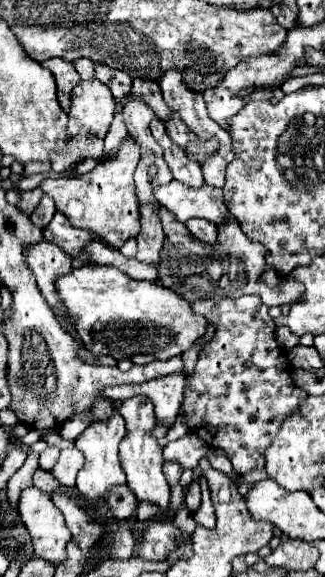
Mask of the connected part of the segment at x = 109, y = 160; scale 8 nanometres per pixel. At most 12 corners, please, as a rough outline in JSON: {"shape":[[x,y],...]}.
{"shape":[[124,141],[78,179],[40,187],[70,223],[120,249],[138,235],[132,173]]}

